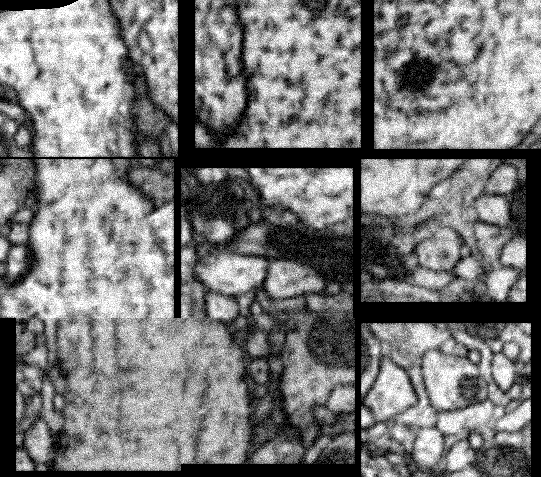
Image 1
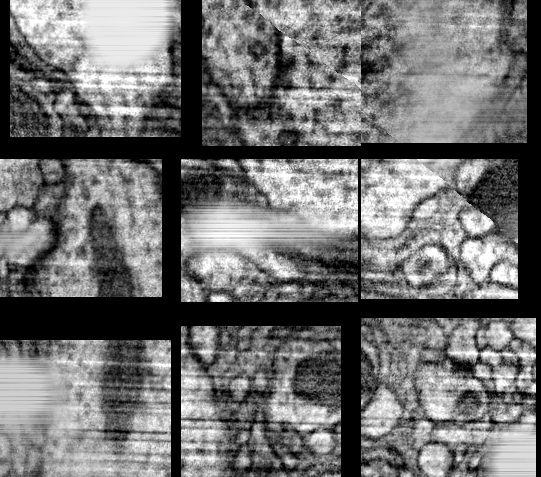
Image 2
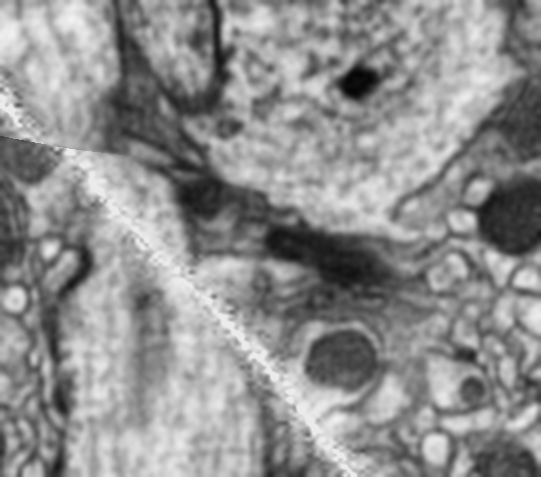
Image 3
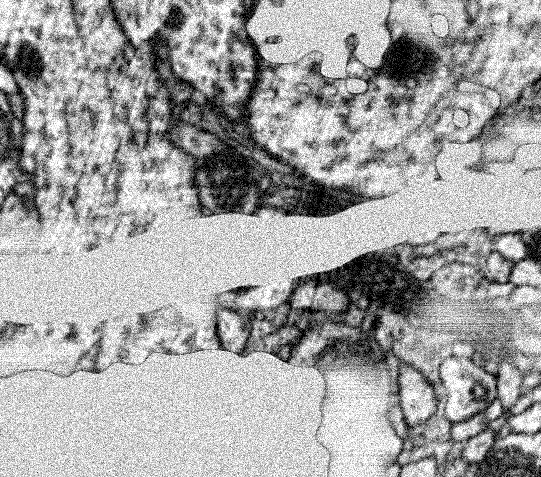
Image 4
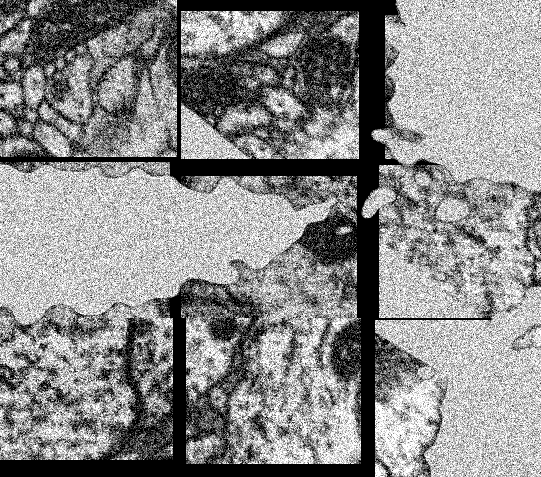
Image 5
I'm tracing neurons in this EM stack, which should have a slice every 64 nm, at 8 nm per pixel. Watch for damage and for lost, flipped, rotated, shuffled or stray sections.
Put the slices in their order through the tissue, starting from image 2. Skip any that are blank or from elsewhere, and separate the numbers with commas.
2, 3, 1, 4, 5

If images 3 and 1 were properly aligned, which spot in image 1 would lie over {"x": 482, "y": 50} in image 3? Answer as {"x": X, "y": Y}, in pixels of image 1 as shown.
{"x": 537, "y": 42}

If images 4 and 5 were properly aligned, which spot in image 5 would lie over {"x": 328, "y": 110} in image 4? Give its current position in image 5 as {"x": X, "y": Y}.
{"x": 59, "y": 408}

